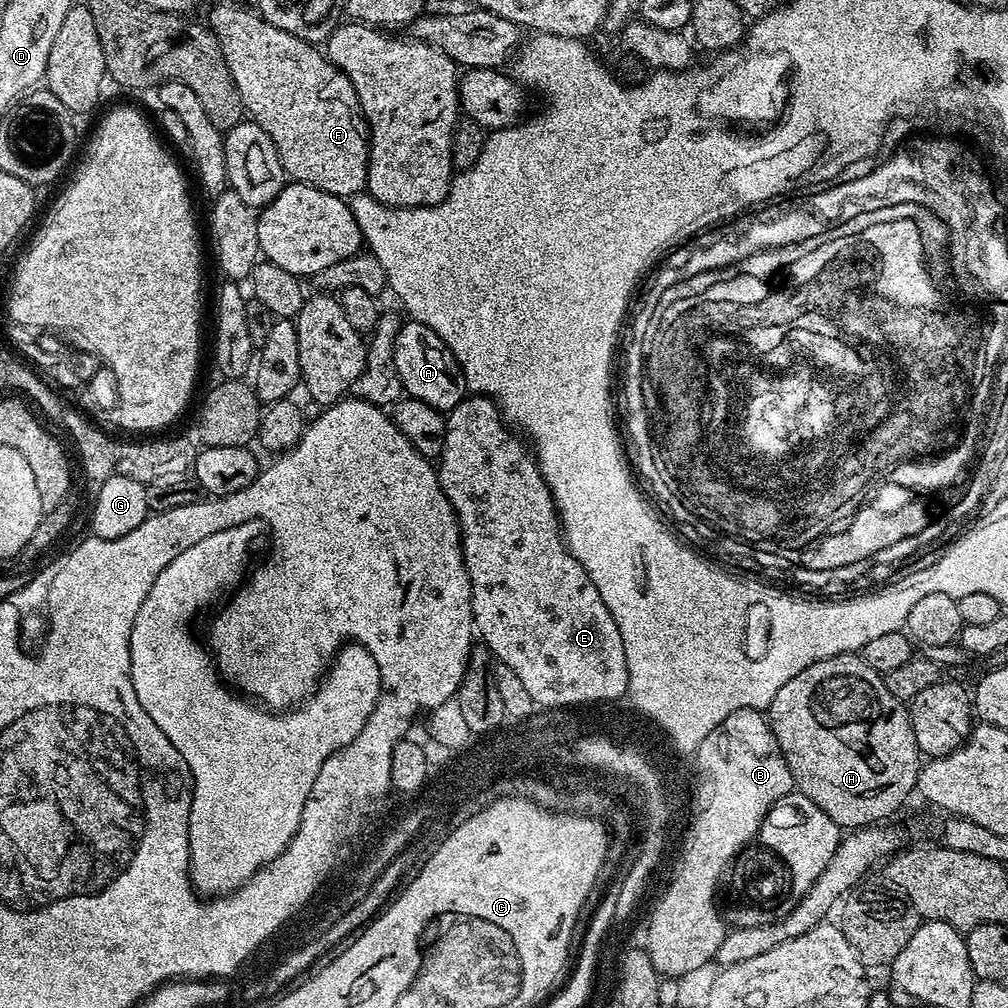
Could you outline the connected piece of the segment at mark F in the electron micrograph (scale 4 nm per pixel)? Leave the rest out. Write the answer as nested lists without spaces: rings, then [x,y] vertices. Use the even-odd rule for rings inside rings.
[[[216,4],[212,9],[210,8],[207,9],[207,12],[209,12],[208,17],[206,17],[206,23],[222,46],[222,54],[232,71],[234,86],[238,86],[238,94],[242,94],[244,111],[255,124],[262,126],[262,130],[266,130],[266,134],[270,134],[270,138],[278,150],[278,158],[282,162],[285,173],[297,184],[309,184],[326,194],[334,194],[341,198],[351,198],[359,192],[365,191],[368,186],[368,145],[370,143],[370,133],[368,131],[368,120],[364,116],[360,99],[350,82],[350,78],[346,78],[346,74],[342,69],[334,66],[332,61],[328,59],[327,55],[317,45],[307,44],[302,38],[294,38],[294,34],[290,34],[286,30],[278,30],[278,26],[266,22],[263,16],[257,14],[251,7],[248,7],[248,9],[239,8],[236,4]]]

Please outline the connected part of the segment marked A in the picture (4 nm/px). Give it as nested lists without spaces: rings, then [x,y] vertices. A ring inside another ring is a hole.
[[[414,319],[401,323],[398,334],[394,338],[394,366],[398,370],[398,378],[402,378],[405,393],[411,399],[426,402],[426,406],[434,406],[434,410],[445,414],[451,412],[466,395],[464,375],[446,342],[434,334],[426,326]]]

